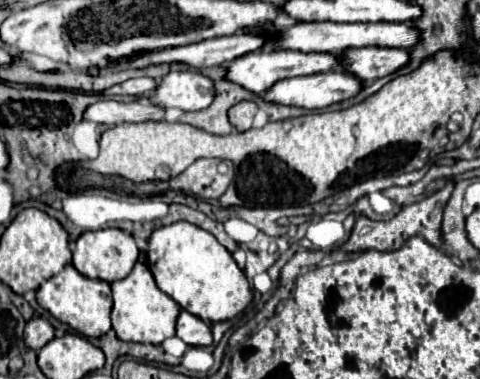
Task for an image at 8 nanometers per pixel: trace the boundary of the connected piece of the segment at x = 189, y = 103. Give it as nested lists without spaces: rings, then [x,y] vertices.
[[[172,71],[162,77],[148,99],[165,110],[166,121],[178,121],[185,112],[206,109],[212,97],[214,87],[210,79],[196,71]]]

